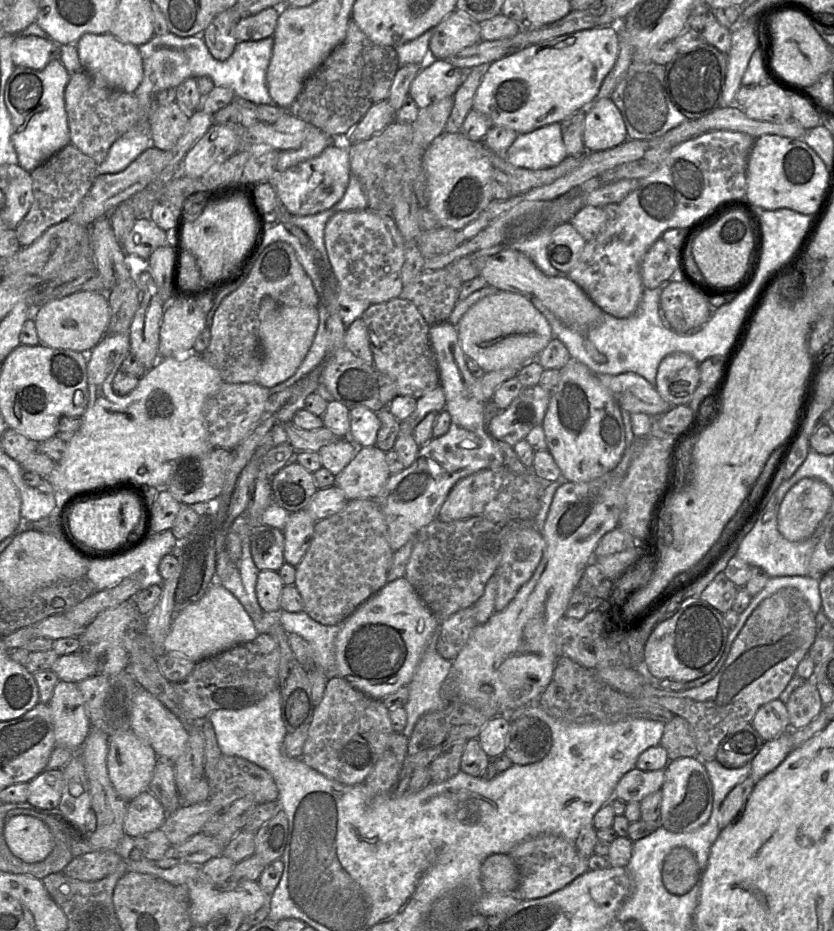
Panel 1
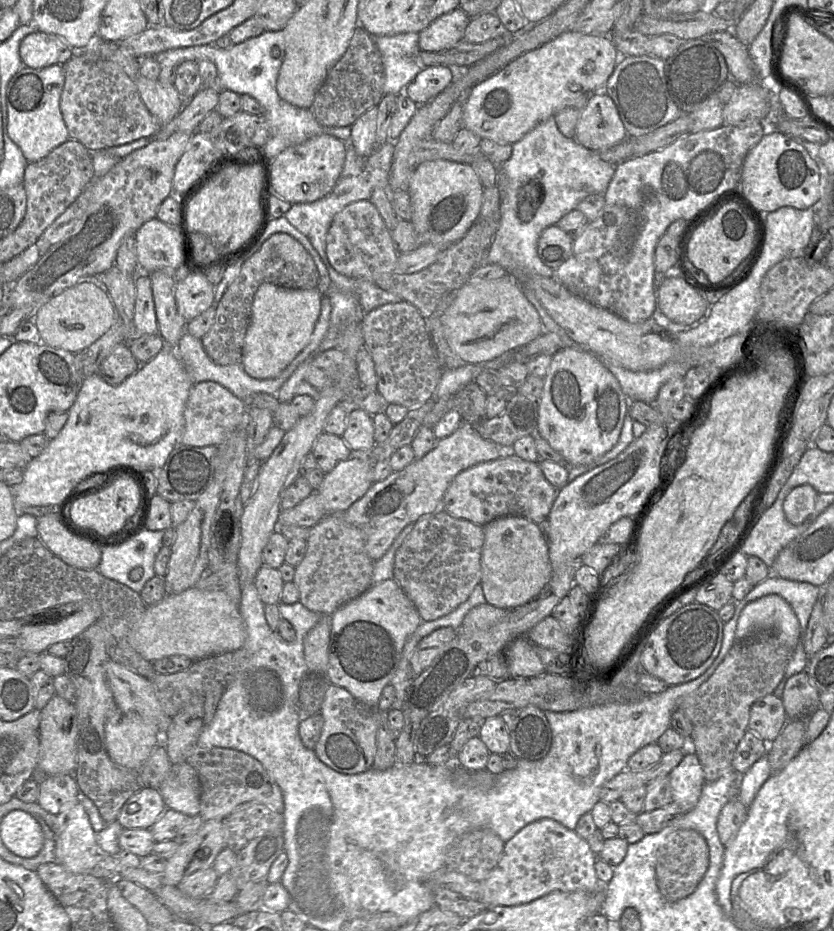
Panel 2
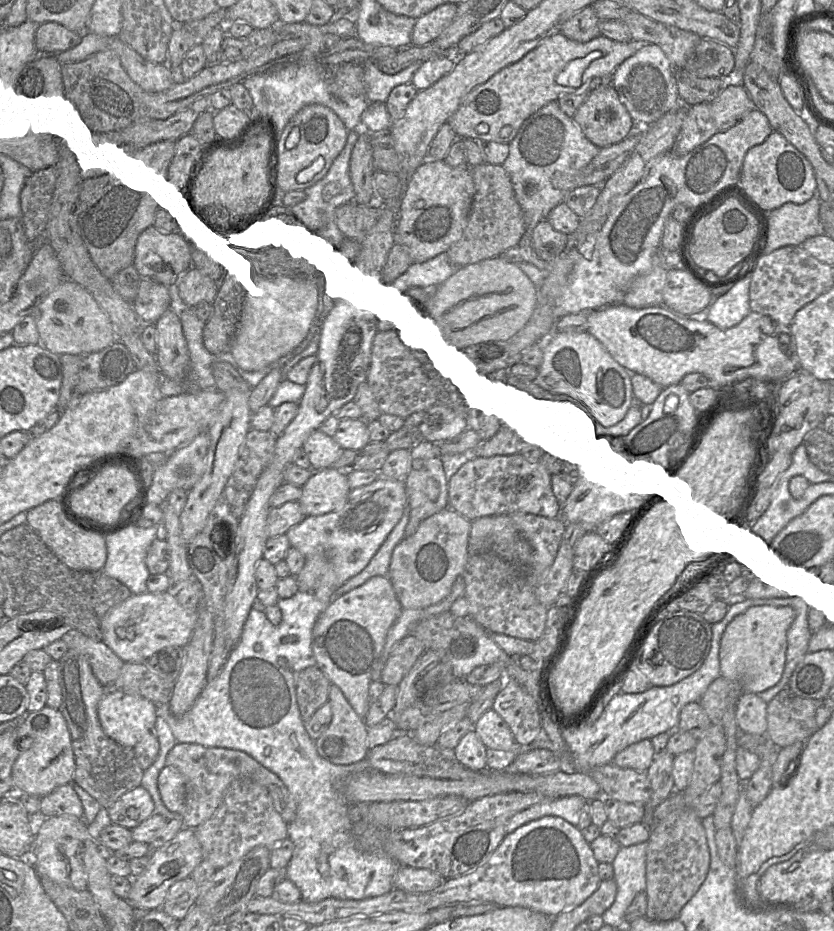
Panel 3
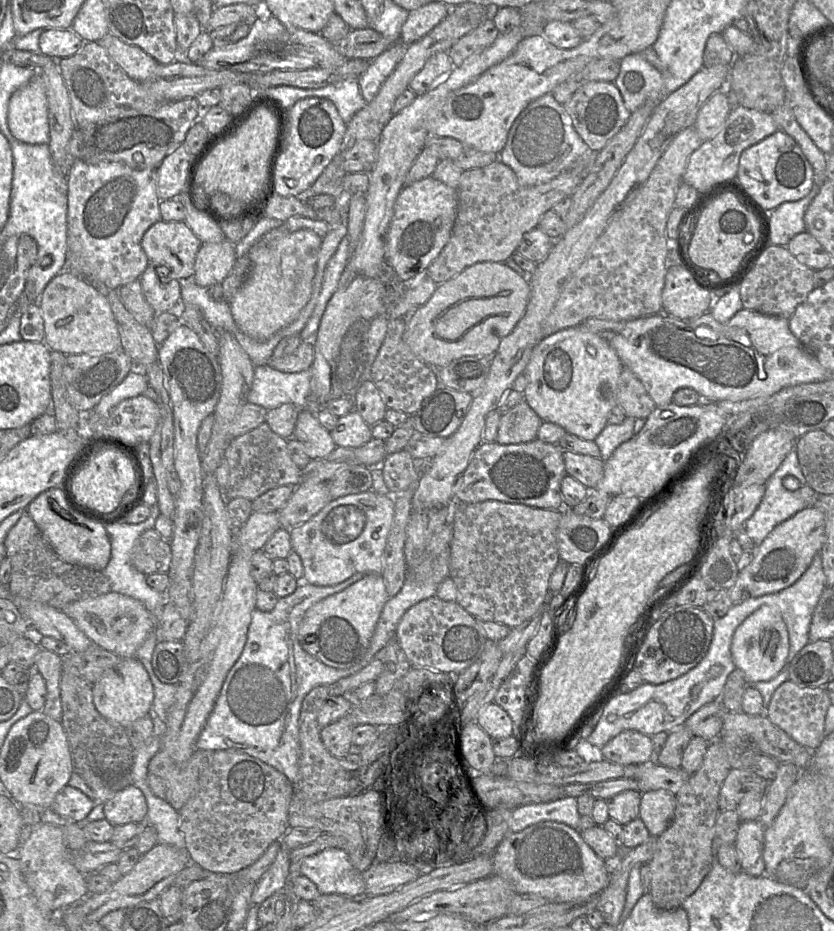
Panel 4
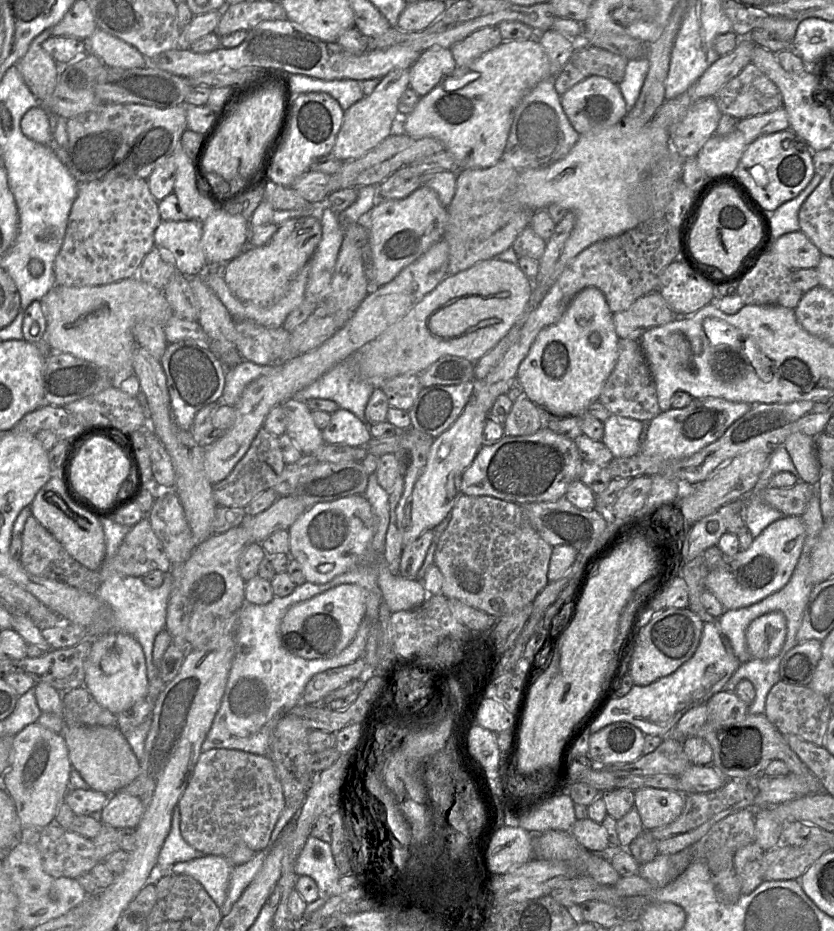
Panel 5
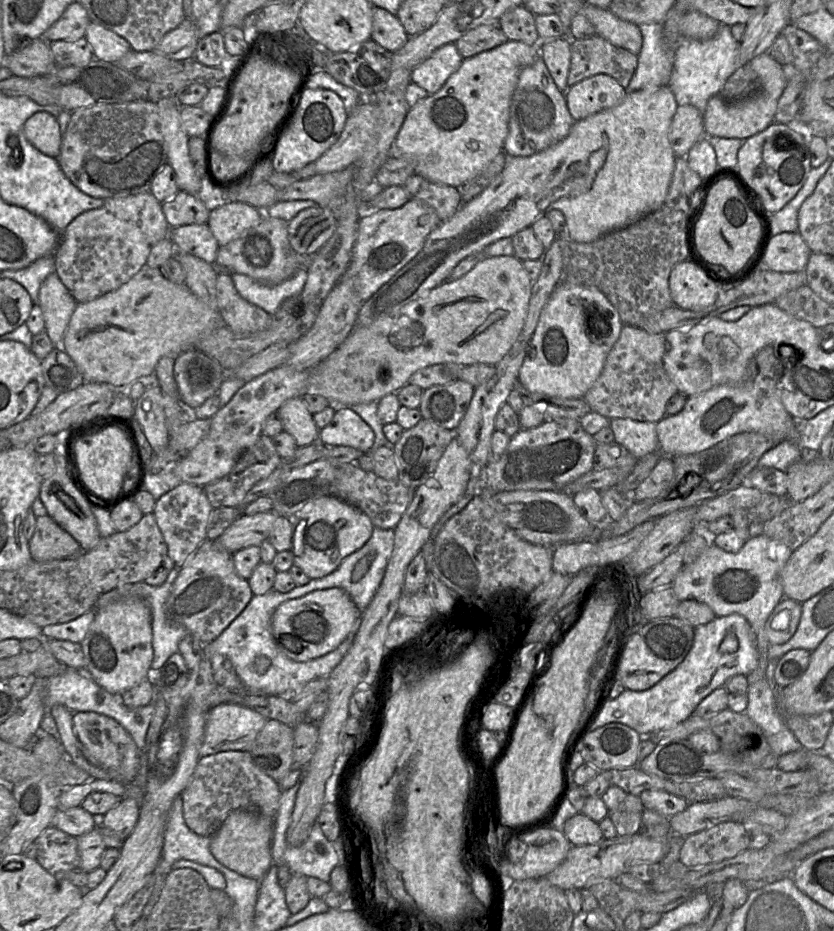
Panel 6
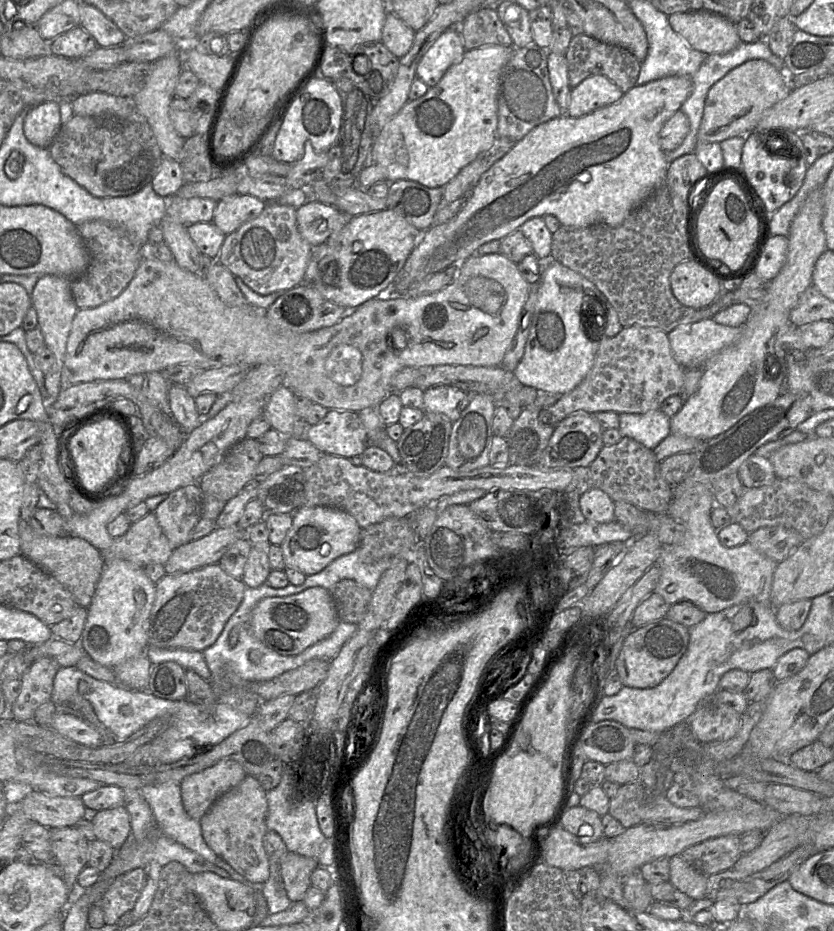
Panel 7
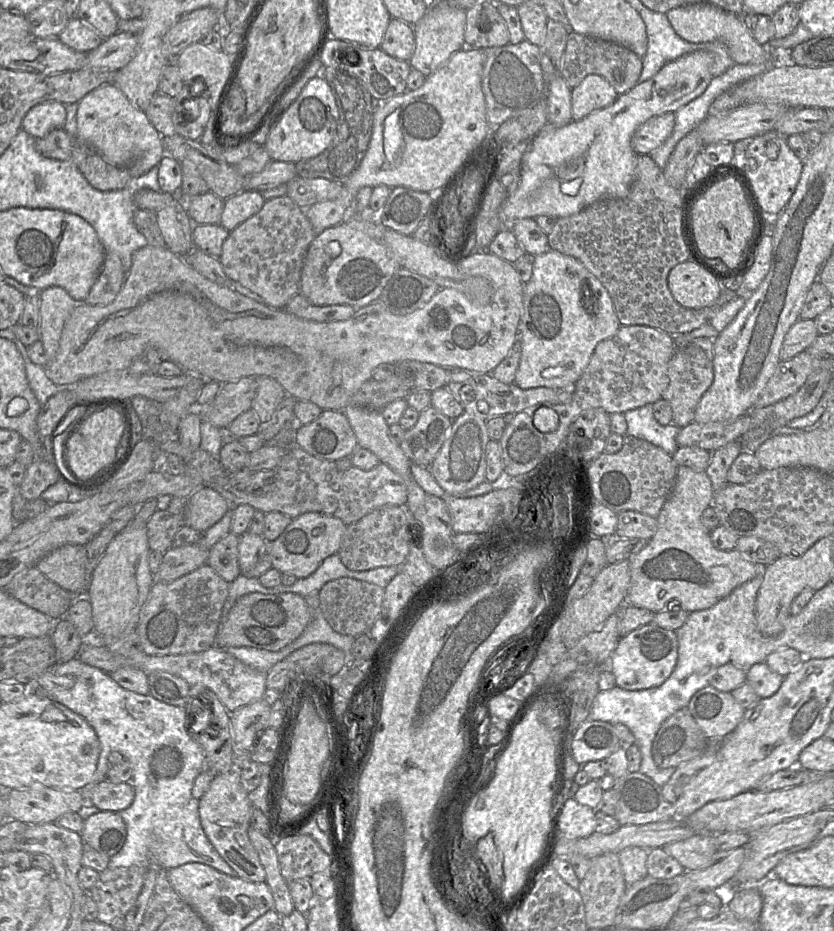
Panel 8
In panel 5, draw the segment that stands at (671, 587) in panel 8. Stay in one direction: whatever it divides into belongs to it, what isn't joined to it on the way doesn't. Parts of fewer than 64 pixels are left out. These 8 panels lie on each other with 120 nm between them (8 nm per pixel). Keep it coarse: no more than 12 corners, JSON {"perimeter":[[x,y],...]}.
{"perimeter":[[801,516],[768,525],[723,556],[705,587],[725,610],[790,580],[806,538]]}

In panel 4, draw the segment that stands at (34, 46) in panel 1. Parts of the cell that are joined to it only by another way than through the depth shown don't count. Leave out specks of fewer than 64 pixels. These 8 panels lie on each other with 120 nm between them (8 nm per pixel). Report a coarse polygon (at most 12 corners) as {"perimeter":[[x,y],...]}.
{"perimeter":[[45,28],[39,50],[53,59],[78,53],[85,42],[72,29]]}

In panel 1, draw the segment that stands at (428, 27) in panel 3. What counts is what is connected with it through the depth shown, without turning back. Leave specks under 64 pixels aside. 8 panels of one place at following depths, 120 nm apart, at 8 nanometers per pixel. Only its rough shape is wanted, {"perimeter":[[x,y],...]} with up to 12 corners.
{"perimeter":[[455,11],[434,28],[430,58],[447,60],[481,41],[480,24]]}

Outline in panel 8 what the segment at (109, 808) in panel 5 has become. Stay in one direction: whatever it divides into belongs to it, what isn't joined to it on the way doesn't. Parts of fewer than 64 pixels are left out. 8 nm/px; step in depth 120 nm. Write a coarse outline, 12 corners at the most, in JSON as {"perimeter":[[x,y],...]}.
{"perimeter":[[118,812],[84,820],[85,844],[111,858],[124,845],[126,825]]}

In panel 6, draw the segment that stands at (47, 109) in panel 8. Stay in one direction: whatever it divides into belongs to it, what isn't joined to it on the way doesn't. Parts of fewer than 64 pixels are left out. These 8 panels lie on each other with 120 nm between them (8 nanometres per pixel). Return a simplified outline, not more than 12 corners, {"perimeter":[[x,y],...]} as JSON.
{"perimeter":[[38,111],[23,125],[26,139],[57,158],[62,134],[55,116]]}

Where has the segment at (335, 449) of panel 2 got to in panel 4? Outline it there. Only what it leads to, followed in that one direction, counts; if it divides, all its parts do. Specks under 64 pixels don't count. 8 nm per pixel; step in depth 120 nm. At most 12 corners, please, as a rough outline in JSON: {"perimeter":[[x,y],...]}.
{"perimeter":[[300,409],[293,437],[310,459],[335,448],[316,411]]}

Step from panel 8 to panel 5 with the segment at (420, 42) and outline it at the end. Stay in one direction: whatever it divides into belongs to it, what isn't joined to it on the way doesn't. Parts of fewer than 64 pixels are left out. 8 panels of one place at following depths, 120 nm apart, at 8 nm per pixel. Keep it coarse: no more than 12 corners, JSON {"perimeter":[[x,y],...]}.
{"perimeter":[[450,48],[424,50],[410,67],[420,98],[457,67]]}

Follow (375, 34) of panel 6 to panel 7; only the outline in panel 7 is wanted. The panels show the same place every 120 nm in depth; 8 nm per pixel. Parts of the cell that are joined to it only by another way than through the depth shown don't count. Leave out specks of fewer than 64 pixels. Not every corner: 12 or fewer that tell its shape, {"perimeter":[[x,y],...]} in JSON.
{"perimeter":[[388,10],[381,42],[398,59],[415,31]]}

